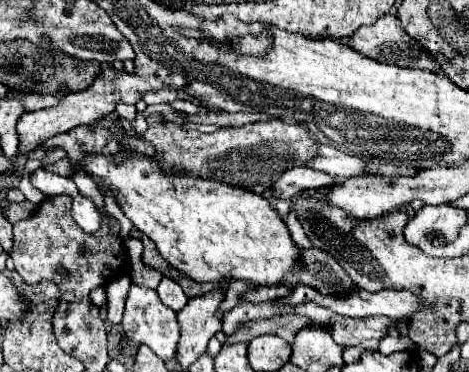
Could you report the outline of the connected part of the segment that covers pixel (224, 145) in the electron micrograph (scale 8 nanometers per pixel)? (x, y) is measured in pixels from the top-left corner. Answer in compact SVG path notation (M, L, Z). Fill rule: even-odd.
M283 120L255 122L241 128L221 128L213 134L201 134L195 128L181 130L177 124L151 126L151 142L157 146L155 160L163 162L165 172L187 170L195 176L227 182L247 188L255 194L269 190L279 176L295 166L305 166L315 152L315 142L303 124L287 124Z

